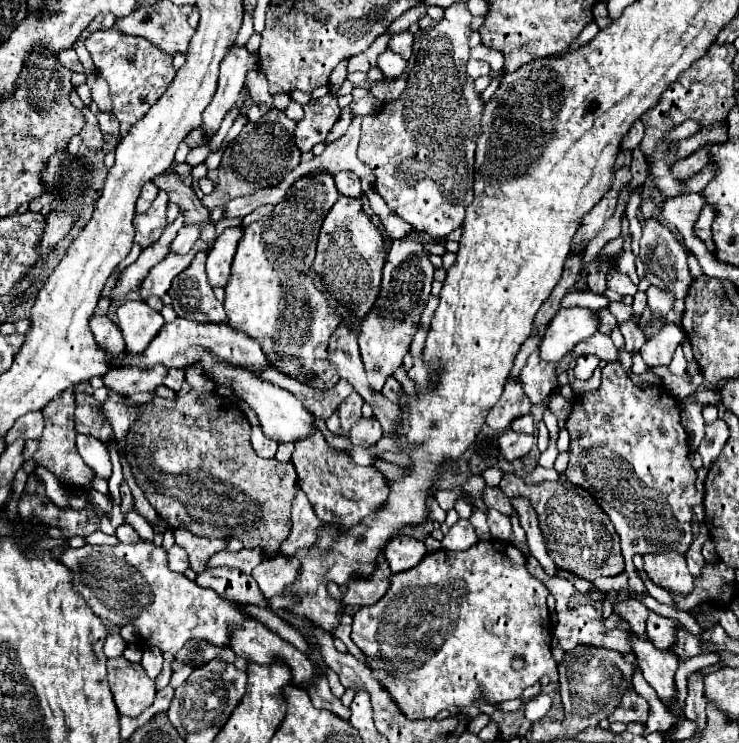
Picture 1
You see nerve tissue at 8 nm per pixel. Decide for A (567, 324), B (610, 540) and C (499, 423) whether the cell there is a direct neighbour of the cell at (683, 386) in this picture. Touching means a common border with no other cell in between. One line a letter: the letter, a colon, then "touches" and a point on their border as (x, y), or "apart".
A: apart
B: apart
C: apart

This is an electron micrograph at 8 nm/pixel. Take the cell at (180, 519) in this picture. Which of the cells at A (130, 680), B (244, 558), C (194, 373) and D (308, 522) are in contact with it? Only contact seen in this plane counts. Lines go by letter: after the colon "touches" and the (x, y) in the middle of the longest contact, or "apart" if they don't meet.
A: apart
B: touches (257, 548)
C: touches (199, 389)
D: touches (290, 520)

